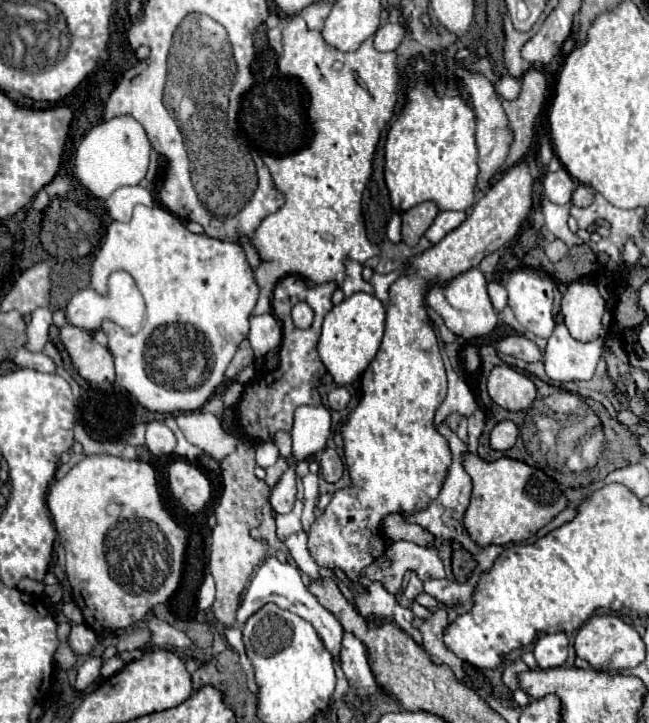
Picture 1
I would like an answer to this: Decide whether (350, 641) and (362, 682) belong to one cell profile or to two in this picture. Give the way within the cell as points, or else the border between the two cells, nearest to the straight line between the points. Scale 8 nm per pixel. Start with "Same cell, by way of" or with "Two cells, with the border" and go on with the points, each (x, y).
Same cell, by way of (358, 662)

